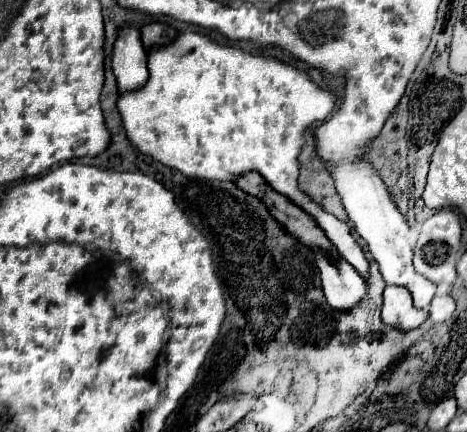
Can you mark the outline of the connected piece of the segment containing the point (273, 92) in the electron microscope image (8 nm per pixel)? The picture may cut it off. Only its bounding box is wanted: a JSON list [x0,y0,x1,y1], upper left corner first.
[118,32,368,280]

